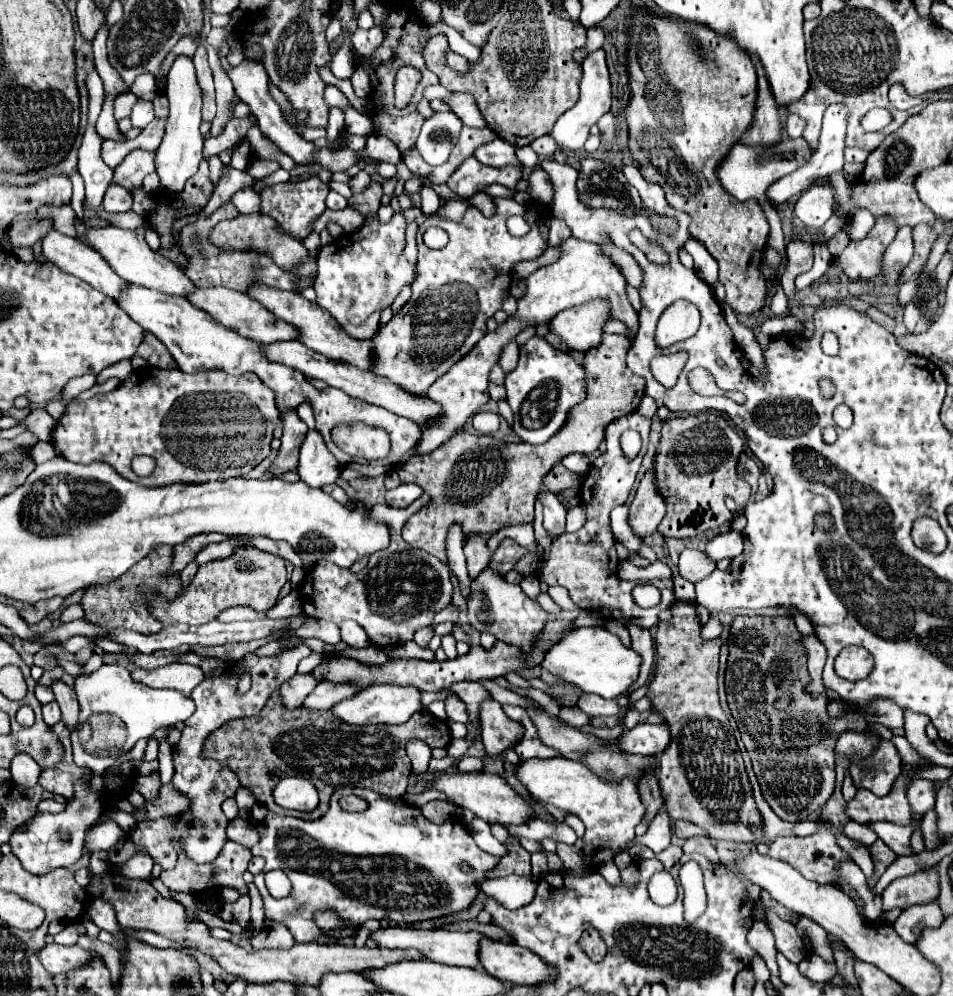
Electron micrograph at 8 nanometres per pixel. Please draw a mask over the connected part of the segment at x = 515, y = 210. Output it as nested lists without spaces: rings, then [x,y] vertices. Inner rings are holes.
[[[496,198],[496,214],[490,218],[474,206],[468,206],[460,222],[444,220],[438,214],[428,216],[418,228],[418,278],[412,284],[412,298],[372,338],[376,354],[372,372],[412,390],[412,394],[426,394],[430,384],[446,374],[452,364],[464,358],[480,338],[484,338],[486,320],[502,308],[508,296],[514,264],[536,260],[544,252],[546,242],[542,240],[540,228],[532,226],[540,226],[540,222],[550,216],[550,206],[534,200],[518,204],[514,198]],[[512,214],[524,216],[530,224],[526,236],[514,238],[508,234],[506,218]],[[430,226],[440,226],[450,234],[450,242],[444,248],[430,250],[422,242],[422,234]]]

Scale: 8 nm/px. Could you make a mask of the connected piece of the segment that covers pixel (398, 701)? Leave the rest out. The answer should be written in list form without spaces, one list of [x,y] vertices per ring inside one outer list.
[[[372,684],[368,688],[364,688],[358,696],[354,698],[348,698],[340,704],[336,704],[332,708],[332,712],[348,722],[348,724],[358,724],[358,726],[364,726],[364,724],[374,724],[374,726],[380,726],[380,724],[404,724],[408,722],[408,718],[414,714],[414,712],[420,712],[422,710],[422,702],[420,702],[420,690],[416,690],[414,686],[396,686],[396,684]]]

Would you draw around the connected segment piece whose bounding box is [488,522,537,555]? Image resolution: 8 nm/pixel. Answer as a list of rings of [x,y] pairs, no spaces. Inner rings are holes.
[[[533,522],[530,524],[522,524],[503,528],[497,534],[492,536],[488,542],[491,555],[494,554],[500,543],[506,537],[516,540],[518,544],[524,546],[529,552],[536,553],[537,551],[537,542],[535,539]]]

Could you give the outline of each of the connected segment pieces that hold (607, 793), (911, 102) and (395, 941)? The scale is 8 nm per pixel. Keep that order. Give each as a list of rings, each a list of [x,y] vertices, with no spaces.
[[[550,758],[550,760],[524,760],[516,766],[518,778],[526,784],[530,796],[544,804],[554,804],[566,812],[576,814],[584,826],[584,858],[586,870],[596,870],[602,862],[612,860],[618,852],[626,850],[626,844],[634,838],[634,828],[644,820],[646,806],[640,800],[638,788],[632,780],[622,778],[620,782],[608,782],[602,776],[596,776],[582,762],[568,758]]]
[[[894,84],[890,88],[890,102],[898,110],[908,110],[912,106],[916,106],[916,104],[922,104],[922,98],[914,98],[914,96],[906,94],[902,84]]]
[[[378,928],[374,934],[370,934],[378,942],[378,946],[384,948],[416,948],[420,950],[428,960],[450,964],[450,966],[470,966],[476,968],[480,964],[480,940],[486,938],[486,934],[480,932],[456,932],[456,930],[420,930],[420,928]]]

